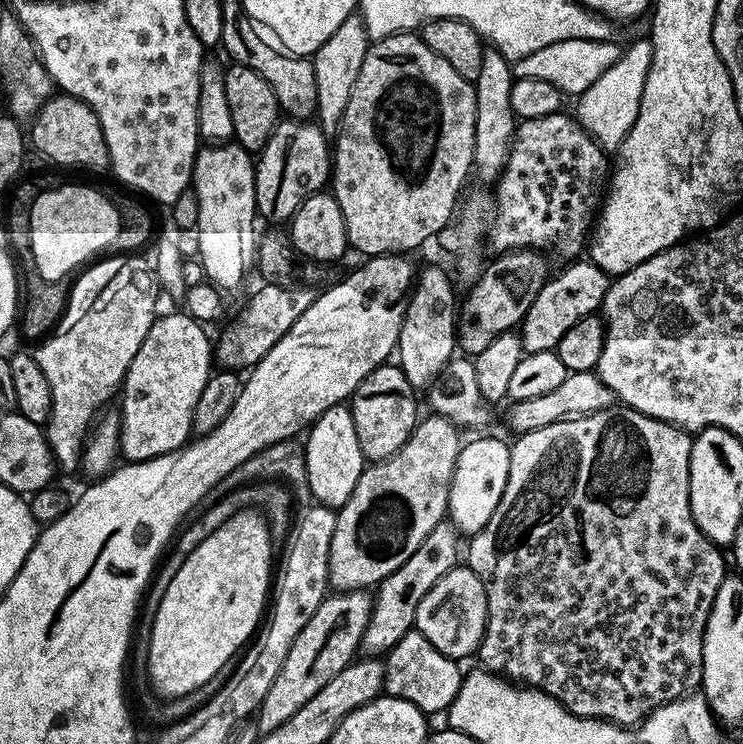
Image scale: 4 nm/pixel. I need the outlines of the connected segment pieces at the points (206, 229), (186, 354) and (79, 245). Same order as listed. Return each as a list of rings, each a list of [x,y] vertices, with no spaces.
[[[235,142],[204,146],[197,151],[196,165],[192,167],[191,187],[198,198],[198,232],[200,255],[198,264],[204,267],[209,281],[225,293],[232,292],[244,280],[244,271],[254,260],[254,249],[258,239],[258,213],[256,211],[256,170],[253,157]]]
[[[177,310],[156,319],[142,346],[138,346],[138,354],[134,354],[134,362],[130,362],[130,370],[124,376],[118,403],[119,455],[125,461],[158,458],[189,443],[194,406],[198,406],[198,398],[214,368],[214,344],[211,339],[208,341],[204,328],[201,321]]]
[[[68,184],[65,188],[45,190],[32,204],[26,223],[30,257],[40,271],[39,279],[60,282],[63,276],[71,277],[81,266],[99,257],[103,248],[111,249],[120,229],[120,215],[107,195],[103,196],[84,184]]]

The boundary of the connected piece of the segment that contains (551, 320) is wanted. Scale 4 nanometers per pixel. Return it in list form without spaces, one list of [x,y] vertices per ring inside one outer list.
[[[580,258],[575,262],[569,263],[555,276],[556,273],[545,280],[542,290],[536,293],[530,310],[525,314],[522,323],[519,325],[518,335],[525,353],[553,351],[558,341],[562,338],[562,334],[566,334],[566,330],[570,330],[570,326],[574,326],[574,322],[578,322],[578,318],[586,318],[593,315],[603,305],[604,296],[608,293],[610,283],[608,273],[601,270],[597,264],[592,263],[591,259],[588,258]]]

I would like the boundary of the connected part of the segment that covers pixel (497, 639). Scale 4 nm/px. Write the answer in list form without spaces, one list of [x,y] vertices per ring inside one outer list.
[[[613,406],[601,412],[592,412],[589,416],[573,416],[566,420],[550,422],[550,426],[542,426],[538,430],[521,432],[515,437],[516,441],[510,444],[510,474],[506,478],[506,490],[502,490],[502,498],[490,514],[490,522],[482,526],[480,532],[471,537],[472,545],[466,548],[466,564],[478,574],[482,586],[486,590],[488,599],[488,625],[484,628],[484,636],[480,639],[478,649],[479,663],[487,668],[489,672],[495,672],[497,676],[503,676],[512,682],[519,682],[521,685],[536,688],[539,692],[555,698],[559,704],[564,705],[568,712],[580,716],[584,720],[607,720],[609,724],[621,726],[639,726],[647,716],[654,710],[658,710],[662,705],[670,703],[672,700],[679,700],[682,696],[687,696],[693,690],[699,689],[702,684],[702,642],[704,641],[704,631],[706,622],[710,618],[710,606],[714,606],[714,598],[718,594],[718,586],[722,586],[726,575],[724,569],[724,556],[719,547],[707,540],[698,530],[694,522],[694,514],[690,510],[690,450],[692,449],[692,436],[685,432],[683,428],[676,428],[672,424],[662,422],[658,418],[650,418],[633,408],[623,406]]]

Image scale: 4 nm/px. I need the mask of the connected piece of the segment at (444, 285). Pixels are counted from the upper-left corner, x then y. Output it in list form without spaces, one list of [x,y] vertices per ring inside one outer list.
[[[421,267],[412,295],[408,297],[408,309],[402,322],[398,367],[404,371],[412,388],[424,390],[439,381],[440,371],[453,359],[457,348],[458,298],[456,300],[452,294],[452,284],[442,269]]]

